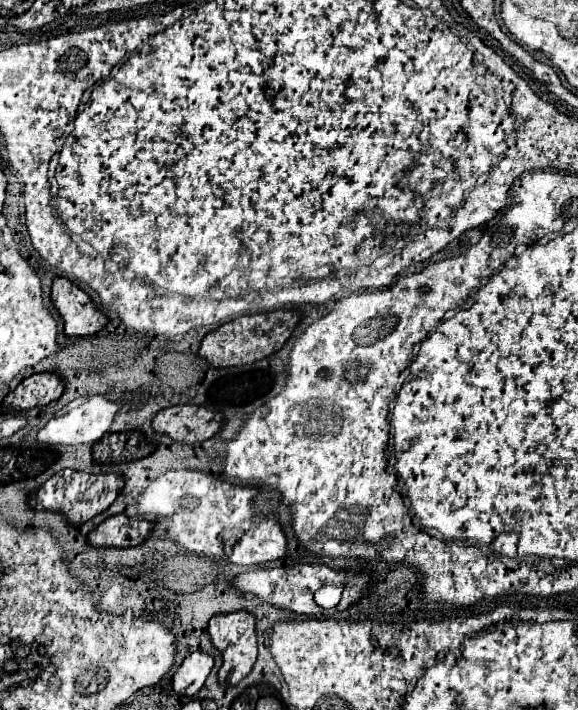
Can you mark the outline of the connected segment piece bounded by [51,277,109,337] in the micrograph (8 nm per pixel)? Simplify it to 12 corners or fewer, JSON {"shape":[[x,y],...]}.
{"shape":[[65,277],[51,297],[67,335],[93,335],[109,323],[91,297]]}

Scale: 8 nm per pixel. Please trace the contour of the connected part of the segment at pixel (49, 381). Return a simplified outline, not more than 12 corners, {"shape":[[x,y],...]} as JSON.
{"shape":[[57,373],[27,377],[3,401],[25,411],[57,401],[65,383]]}

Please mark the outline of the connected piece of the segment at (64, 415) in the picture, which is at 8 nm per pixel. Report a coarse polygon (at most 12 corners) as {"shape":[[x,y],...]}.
{"shape":[[73,399],[39,431],[43,443],[95,443],[123,405]]}

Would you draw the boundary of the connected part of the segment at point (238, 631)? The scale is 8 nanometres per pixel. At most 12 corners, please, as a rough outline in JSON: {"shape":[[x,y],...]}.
{"shape":[[213,615],[209,637],[223,653],[219,683],[237,685],[255,665],[255,617]]}

